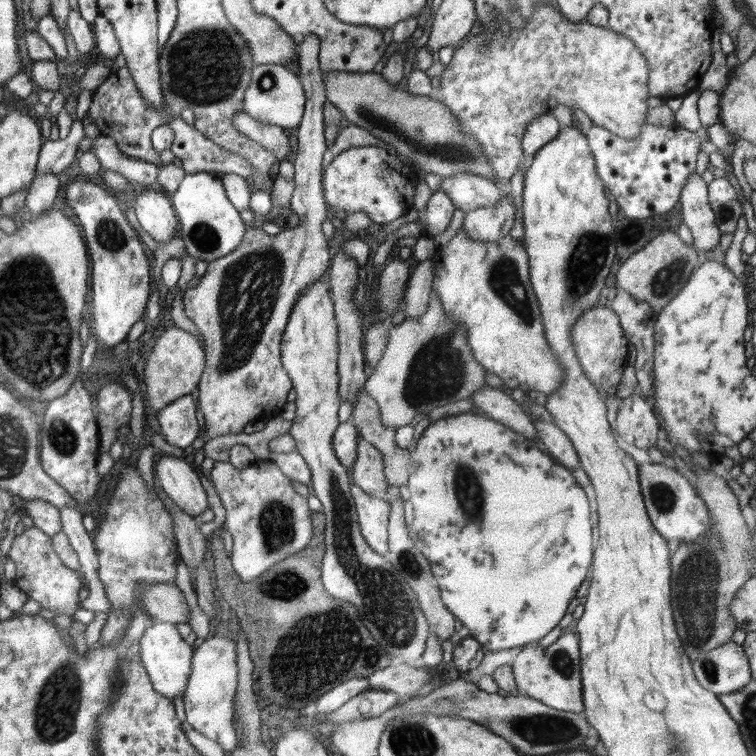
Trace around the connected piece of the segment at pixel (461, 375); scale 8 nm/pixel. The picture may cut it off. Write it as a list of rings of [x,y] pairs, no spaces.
[[[430,294],[426,312],[422,318],[400,317],[388,330],[388,344],[384,348],[380,361],[374,370],[370,370],[364,387],[380,408],[380,422],[386,428],[400,428],[406,426],[418,414],[425,414],[434,408],[444,406],[462,399],[468,399],[476,389],[486,385],[486,370],[473,358],[467,346],[468,334],[462,322],[456,318],[448,318],[442,310],[440,298]]]

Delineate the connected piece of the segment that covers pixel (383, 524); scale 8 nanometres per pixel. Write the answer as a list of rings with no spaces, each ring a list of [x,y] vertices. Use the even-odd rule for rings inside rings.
[[[356,484],[350,486],[353,496],[360,532],[368,546],[385,557],[388,554],[388,523],[390,505],[388,501],[363,492]]]

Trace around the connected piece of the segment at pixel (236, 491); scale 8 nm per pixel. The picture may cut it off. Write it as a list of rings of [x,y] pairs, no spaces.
[[[269,458],[244,469],[214,461],[209,477],[225,508],[223,526],[233,538],[230,562],[243,582],[254,581],[290,554],[304,550],[312,540],[312,511],[307,498],[294,490],[292,480]]]

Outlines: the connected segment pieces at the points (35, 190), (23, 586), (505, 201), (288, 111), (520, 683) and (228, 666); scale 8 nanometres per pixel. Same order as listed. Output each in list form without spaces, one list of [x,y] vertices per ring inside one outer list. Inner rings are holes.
[[[52,171],[36,175],[28,188],[24,210],[39,215],[41,212],[52,209],[63,181],[64,176],[54,175]]]
[[[31,527],[22,534],[12,535],[7,546],[7,553],[16,565],[16,575],[12,582],[28,597],[33,598],[46,610],[54,612],[54,616],[66,614],[72,622],[74,612],[80,608],[78,592],[82,588],[80,573],[68,568],[53,549],[51,538],[42,529]]]
[[[500,195],[495,206],[485,205],[466,213],[462,230],[473,240],[495,242],[506,235],[515,225],[517,208],[508,195]]]
[[[256,64],[251,81],[244,94],[243,111],[254,120],[266,124],[275,124],[283,129],[294,128],[302,120],[306,94],[299,76],[280,64]]]
[[[574,633],[562,634],[548,647],[540,647],[537,644],[525,646],[511,664],[516,693],[542,702],[552,709],[584,715],[579,654],[579,640]]]
[[[211,635],[192,651],[192,669],[183,691],[182,699],[186,709],[186,722],[197,732],[215,740],[226,752],[238,748],[237,729],[234,719],[234,698],[238,685],[238,663],[236,643],[228,636]]]

